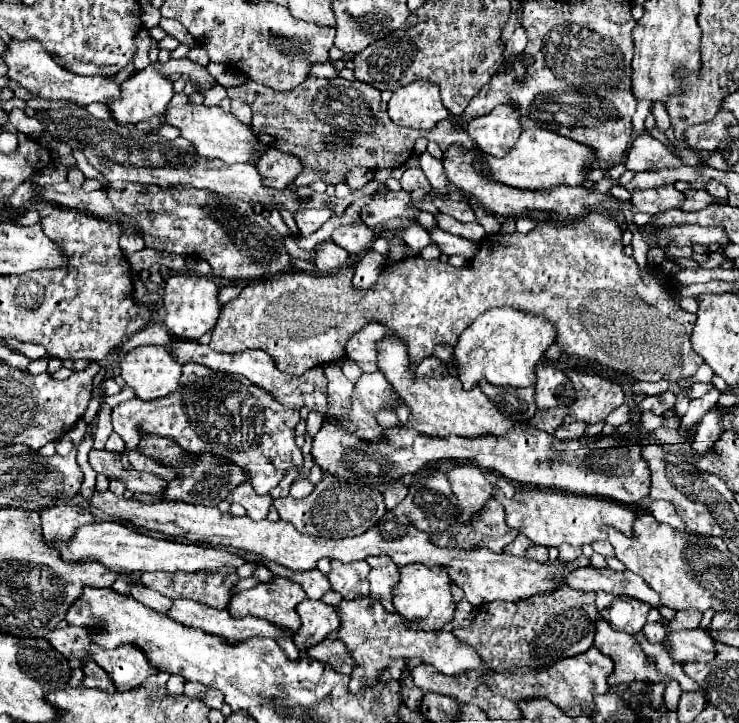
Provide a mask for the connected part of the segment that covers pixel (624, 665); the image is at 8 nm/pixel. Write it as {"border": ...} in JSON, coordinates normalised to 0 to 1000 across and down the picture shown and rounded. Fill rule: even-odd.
{"border":[[[808,855],[808,874],[802,893],[808,893],[811,902],[829,910],[832,927],[824,935],[824,946],[854,946],[857,941],[889,946],[889,943],[905,943],[905,935],[894,935],[889,929],[886,918],[876,916],[876,905],[867,899],[867,893],[859,888],[859,882],[848,874],[835,874],[824,866],[819,855]]]}

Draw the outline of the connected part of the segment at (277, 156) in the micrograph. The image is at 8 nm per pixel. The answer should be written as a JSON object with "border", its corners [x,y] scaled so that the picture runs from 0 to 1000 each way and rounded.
{"border":[[[364,205],[348,224],[348,235],[353,238],[353,246],[359,254],[364,254],[364,260],[383,263],[407,241],[410,230],[399,216]]]}

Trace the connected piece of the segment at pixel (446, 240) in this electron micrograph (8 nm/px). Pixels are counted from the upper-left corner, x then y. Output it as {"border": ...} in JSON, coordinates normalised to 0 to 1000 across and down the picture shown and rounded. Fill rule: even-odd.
{"border":[[[591,313],[583,315],[582,324],[586,336],[591,337],[598,350],[605,354],[628,351],[636,360],[648,346],[648,336],[637,335],[624,326],[608,324]]]}

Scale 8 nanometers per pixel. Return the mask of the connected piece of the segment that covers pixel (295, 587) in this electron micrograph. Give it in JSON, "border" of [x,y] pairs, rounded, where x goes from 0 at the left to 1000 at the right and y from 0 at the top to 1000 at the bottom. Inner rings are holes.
{"border":[[[372,797],[367,808],[350,808],[340,816],[326,816],[321,819],[313,833],[307,835],[307,846],[315,852],[315,855],[332,855],[332,852],[345,852],[345,855],[356,855],[383,871],[391,871],[391,874],[402,874],[402,869],[407,866],[407,858],[402,852],[402,835],[413,830],[413,819],[405,808],[388,802],[388,799],[378,799]]]}

